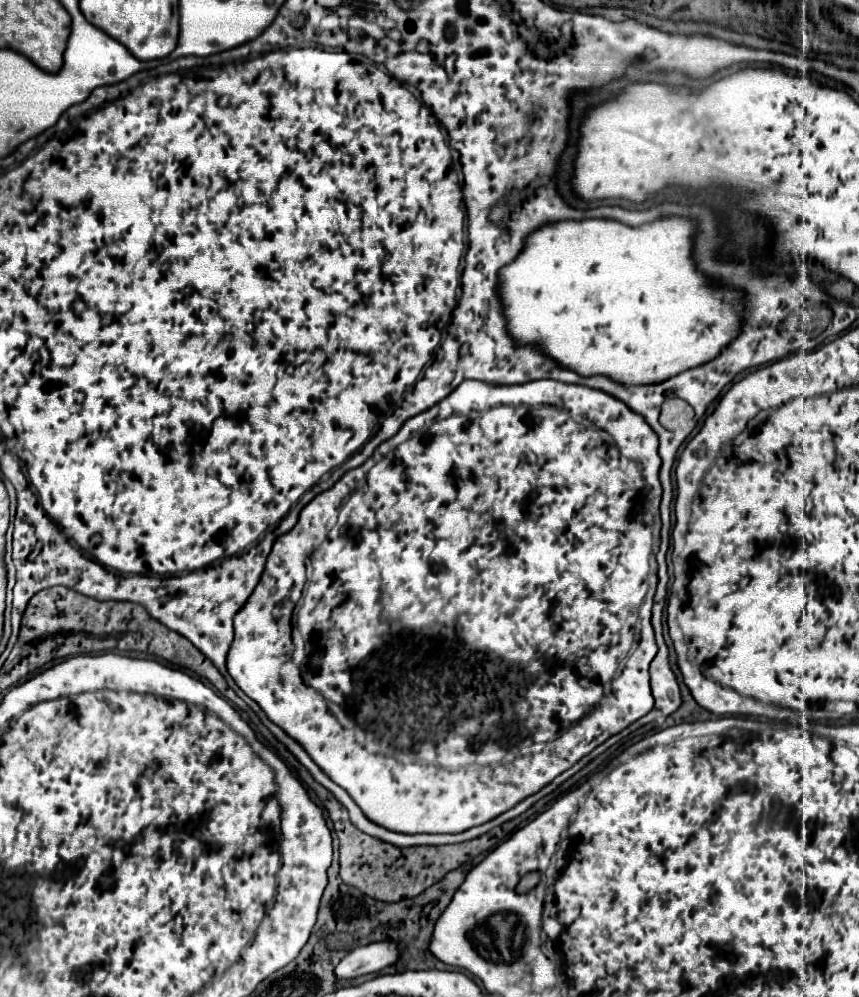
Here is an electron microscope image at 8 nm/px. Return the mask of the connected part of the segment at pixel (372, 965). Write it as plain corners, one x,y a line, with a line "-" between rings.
381,940
375,944
359,946
349,952
335,968
339,978
357,978
363,974
379,972
387,966
393,966
401,956
401,946
395,940

